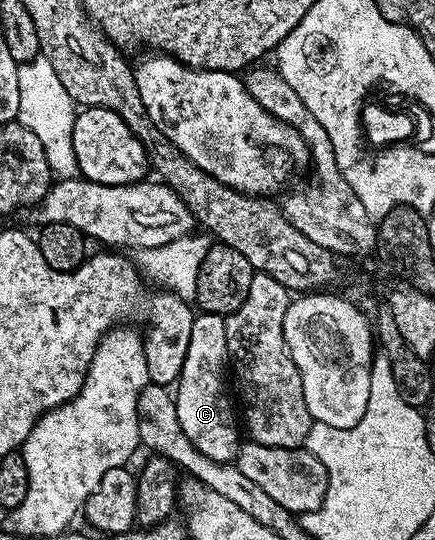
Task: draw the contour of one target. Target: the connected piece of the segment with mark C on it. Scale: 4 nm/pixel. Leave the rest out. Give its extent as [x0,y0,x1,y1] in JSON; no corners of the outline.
[175,311,243,464]

